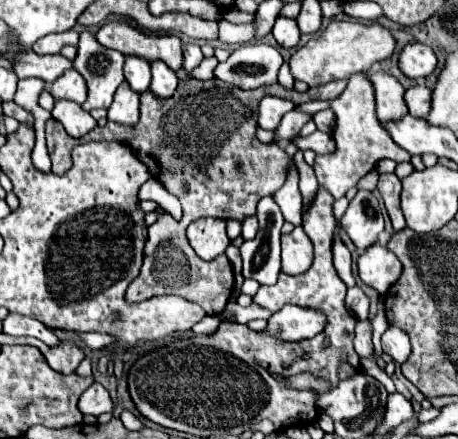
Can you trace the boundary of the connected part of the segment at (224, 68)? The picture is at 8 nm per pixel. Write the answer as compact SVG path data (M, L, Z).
M262 42L242 44L230 54L226 62L220 62L214 68L214 78L250 90L274 84L282 62L284 60L280 52L268 44Z

